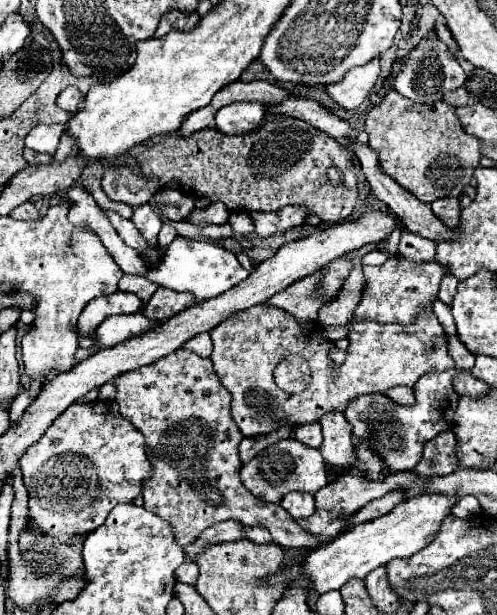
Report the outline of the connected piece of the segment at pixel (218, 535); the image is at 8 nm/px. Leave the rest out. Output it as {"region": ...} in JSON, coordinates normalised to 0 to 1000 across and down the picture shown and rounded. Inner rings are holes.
{"region":[[[455,846],[455,849],[439,849],[423,859],[414,859],[398,878],[382,888],[370,891],[378,911],[390,911],[390,904],[398,904],[414,888],[423,885],[439,885],[439,881],[467,881],[467,878],[483,878],[487,875],[487,862],[495,862],[491,852],[483,852],[479,846]]]}

